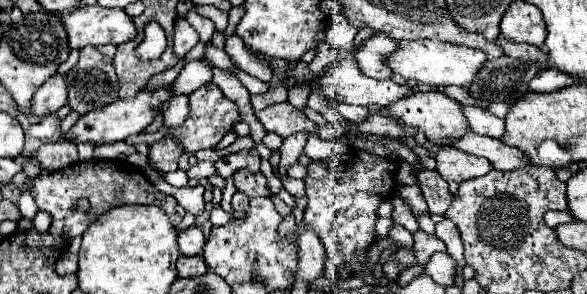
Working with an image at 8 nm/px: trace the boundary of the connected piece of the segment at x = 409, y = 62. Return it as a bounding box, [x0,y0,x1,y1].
[385,40,487,86]

